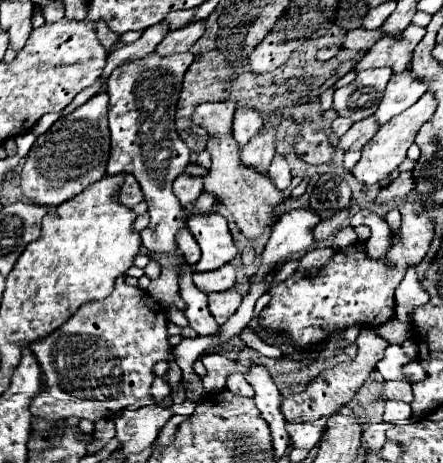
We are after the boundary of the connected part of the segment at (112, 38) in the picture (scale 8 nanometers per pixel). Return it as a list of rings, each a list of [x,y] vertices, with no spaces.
[[[96,21],[94,25],[96,25],[96,29],[98,29],[98,39],[100,39],[102,45],[106,47],[106,51],[108,51],[114,43],[118,43],[118,35],[114,35],[110,29],[106,29],[106,23],[104,23],[104,21]]]

